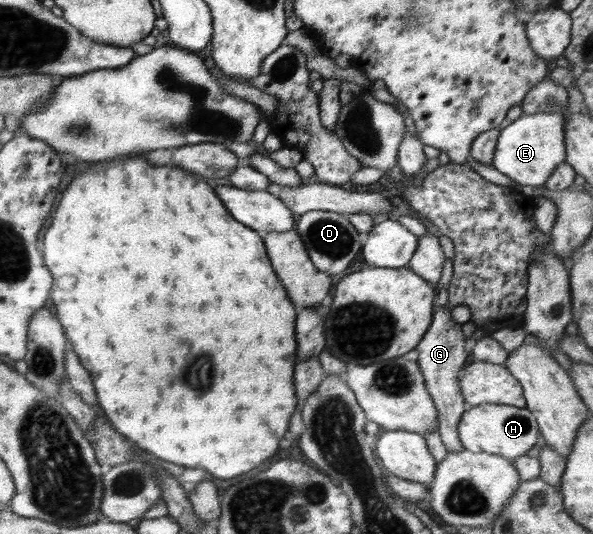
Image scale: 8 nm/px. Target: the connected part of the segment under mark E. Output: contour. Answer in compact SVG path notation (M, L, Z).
M522 114L500 131L491 165L510 176L515 184L542 186L561 163L566 162L565 122L562 114Z

